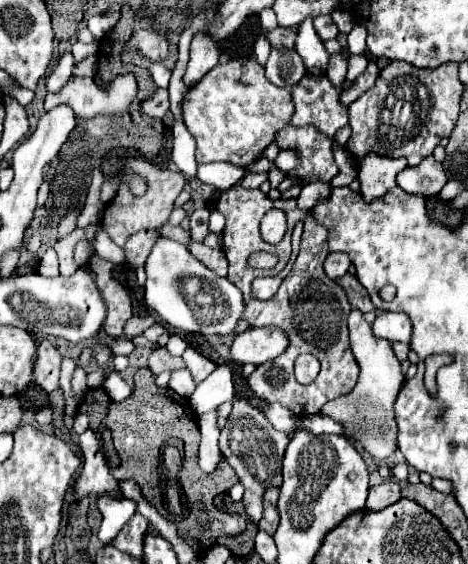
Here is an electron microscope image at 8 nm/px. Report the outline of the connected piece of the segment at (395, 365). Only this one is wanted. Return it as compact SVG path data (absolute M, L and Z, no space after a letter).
M352 309L348 317L348 329L350 329L352 353L360 367L360 377L348 395L328 401L322 407L322 415L328 415L336 423L342 423L342 427L346 427L346 435L344 435L346 439L360 443L362 449L366 449L376 461L382 461L398 449L394 401L404 385L404 375L400 369L400 361L392 351L392 345L372 335L372 327L364 321L360 311Z

